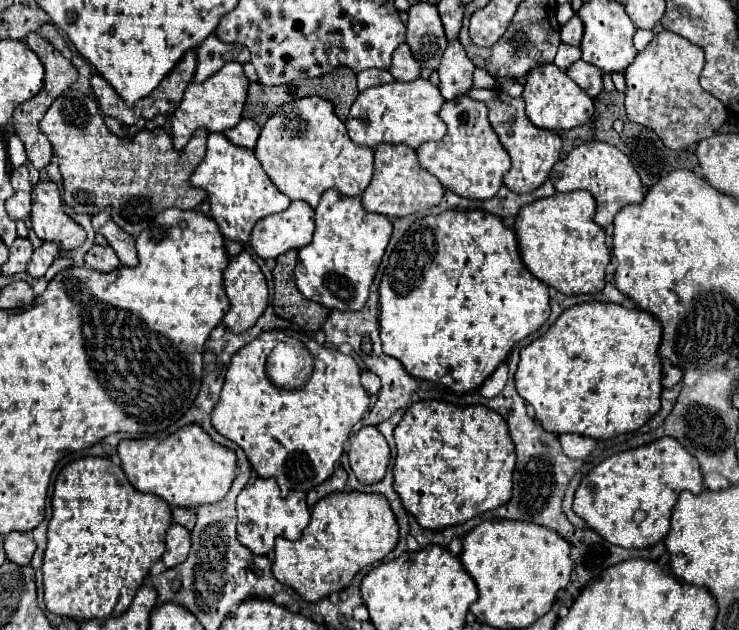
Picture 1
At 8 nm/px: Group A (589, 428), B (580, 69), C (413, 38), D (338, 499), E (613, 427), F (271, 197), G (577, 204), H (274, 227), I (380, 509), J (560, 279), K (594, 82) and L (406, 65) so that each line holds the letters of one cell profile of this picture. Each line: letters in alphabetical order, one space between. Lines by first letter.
A E
B K
C
D I
F
G J
H
L

